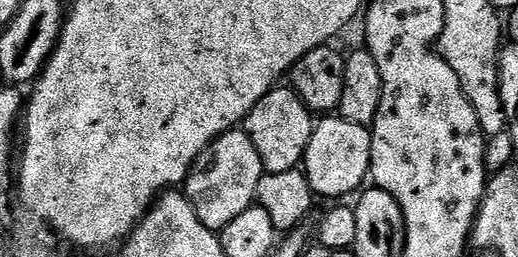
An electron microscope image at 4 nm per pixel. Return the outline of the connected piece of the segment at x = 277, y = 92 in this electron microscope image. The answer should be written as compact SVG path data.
M276 86L267 96L260 98L260 102L256 102L256 106L244 121L244 131L250 135L252 146L256 146L256 150L260 154L263 169L272 174L284 174L284 170L292 170L301 165L302 159L306 156L308 142L312 138L316 123L310 108L299 98L298 93L294 91L293 87L282 87Z

